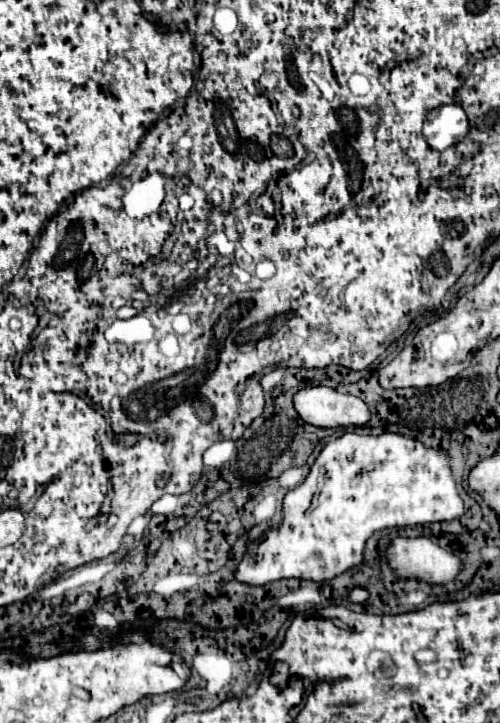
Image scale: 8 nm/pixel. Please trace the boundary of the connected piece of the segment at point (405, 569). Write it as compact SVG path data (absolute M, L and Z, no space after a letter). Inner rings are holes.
M396 538L388 548L388 560L402 578L418 578L432 584L448 584L460 572L460 558L452 556L438 544L432 544L428 538Z

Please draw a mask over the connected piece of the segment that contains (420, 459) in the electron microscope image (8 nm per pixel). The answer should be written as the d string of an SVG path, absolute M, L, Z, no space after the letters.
M346 432L342 434L340 438L334 438L330 440L322 452L318 454L316 458L316 464L322 466L326 472L324 472L324 486L318 494L318 508L302 508L302 502L300 502L300 486L290 490L286 496L284 496L284 504L282 504L282 522L278 528L270 528L264 532L264 538L258 542L256 546L256 556L254 556L254 564L240 564L234 572L234 578L238 582L244 582L244 584L250 584L250 586L266 586L274 580L280 580L280 578L290 578L290 570L292 566L298 568L298 574L318 574L318 568L316 566L360 566L362 560L364 560L364 550L366 550L366 540L382 530L382 528L402 528L402 526L416 526L416 524L428 524L428 522L442 522L442 520L454 520L454 518L460 518L464 514L464 502L458 494L458 488L456 488L456 480L454 480L454 474L452 474L452 468L450 468L450 456L444 448L428 448L426 444L422 444L420 440L414 440L410 436L404 436L404 434L398 434L398 432L384 432L384 434L378 434L378 436L360 436L356 432Z

